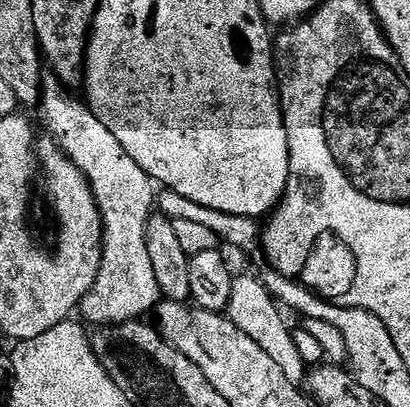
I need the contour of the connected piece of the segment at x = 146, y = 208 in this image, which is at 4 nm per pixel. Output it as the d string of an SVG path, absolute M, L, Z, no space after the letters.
M58 81L43 86L40 100L38 103L38 112L45 125L50 129L56 129L60 136L60 145L69 153L71 164L83 173L88 181L92 193L99 203L100 215L104 225L104 249L103 261L100 264L99 275L96 278L96 286L91 292L83 297L80 304L79 314L92 325L96 327L126 327L130 322L141 320L144 314L152 312L159 306L163 300L162 289L152 265L148 243L148 228L151 225L154 214L154 201L156 195L155 184L142 167L130 156L118 143L111 131L100 122L91 108L83 101L71 99L66 93L65 86Z

